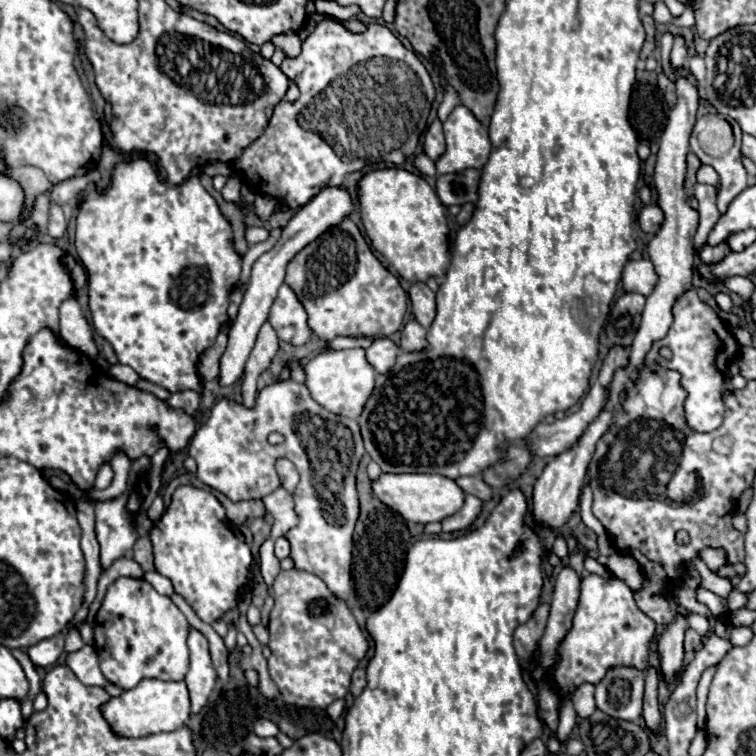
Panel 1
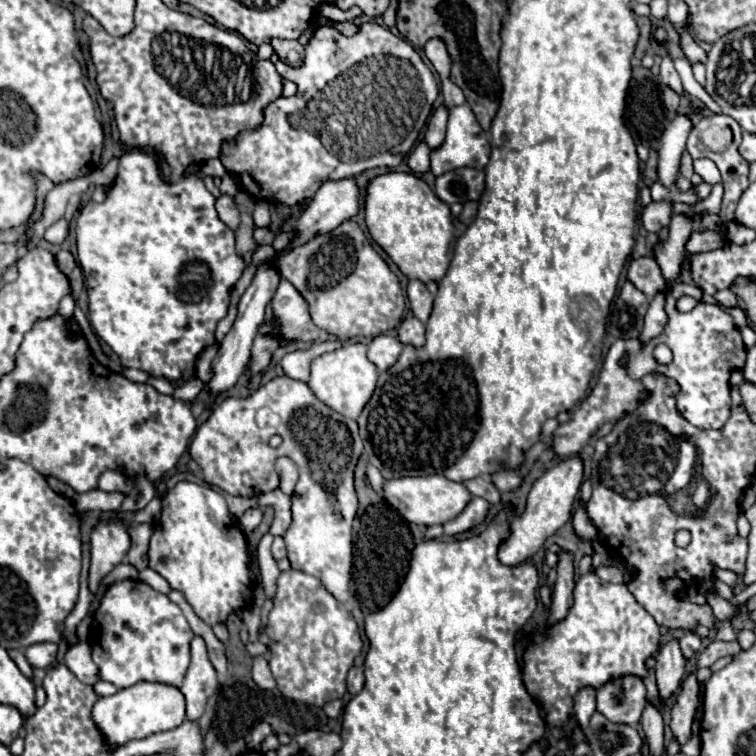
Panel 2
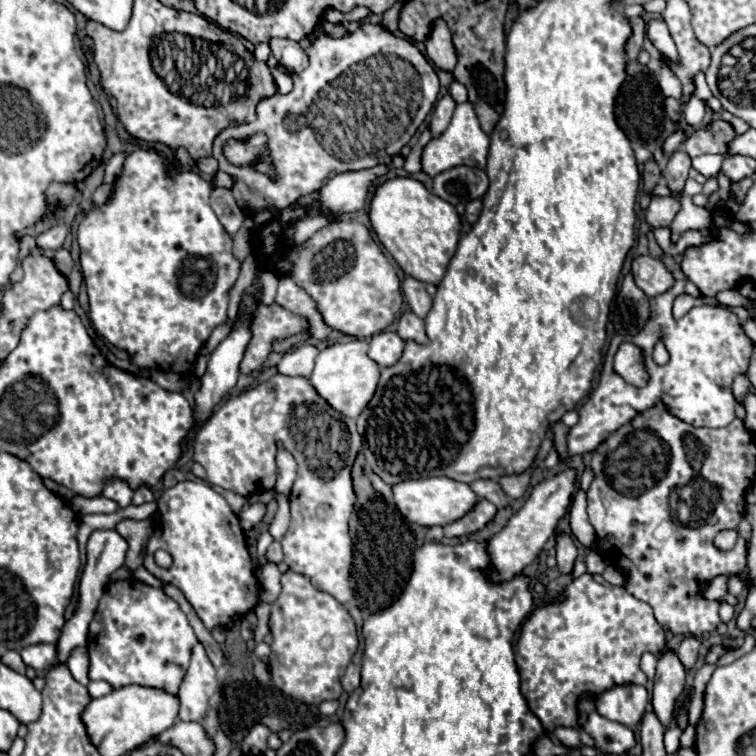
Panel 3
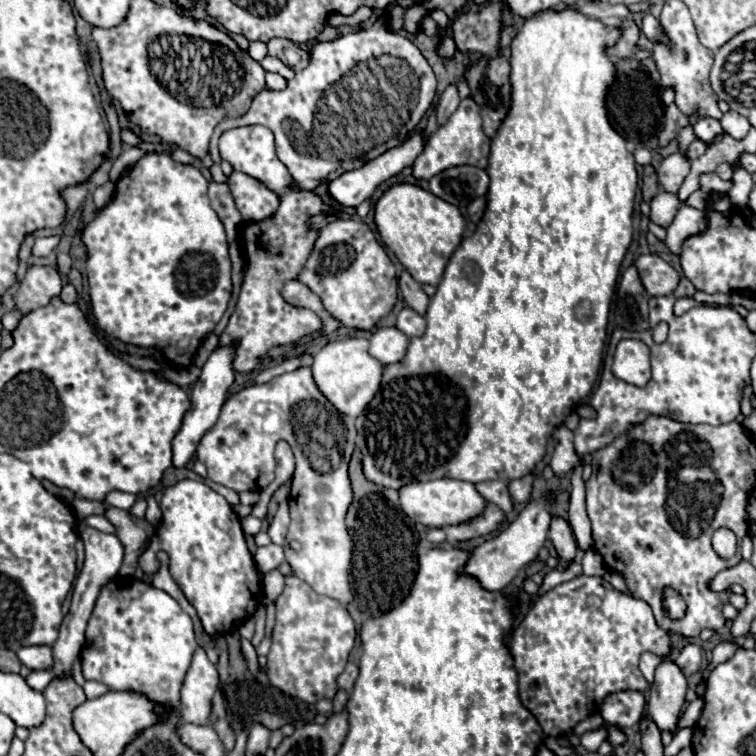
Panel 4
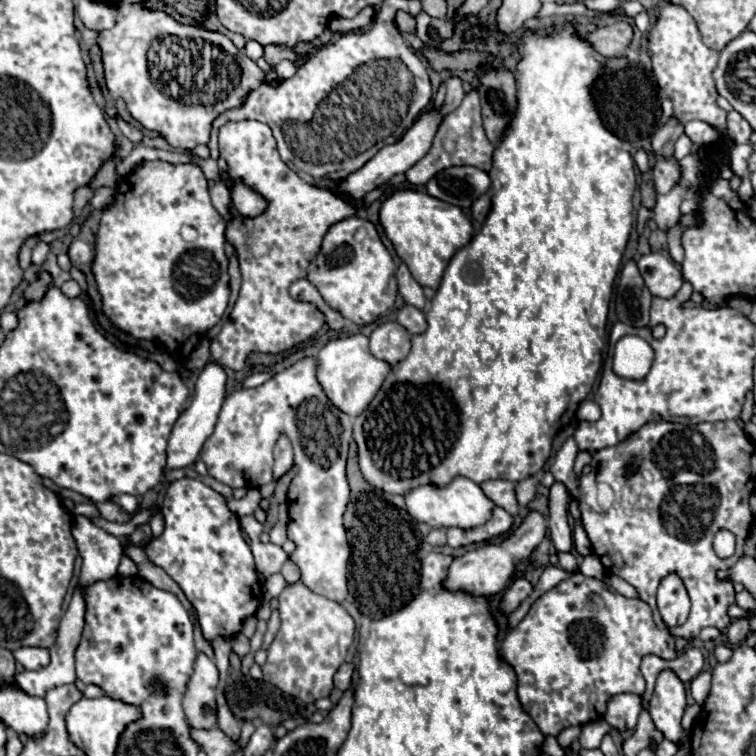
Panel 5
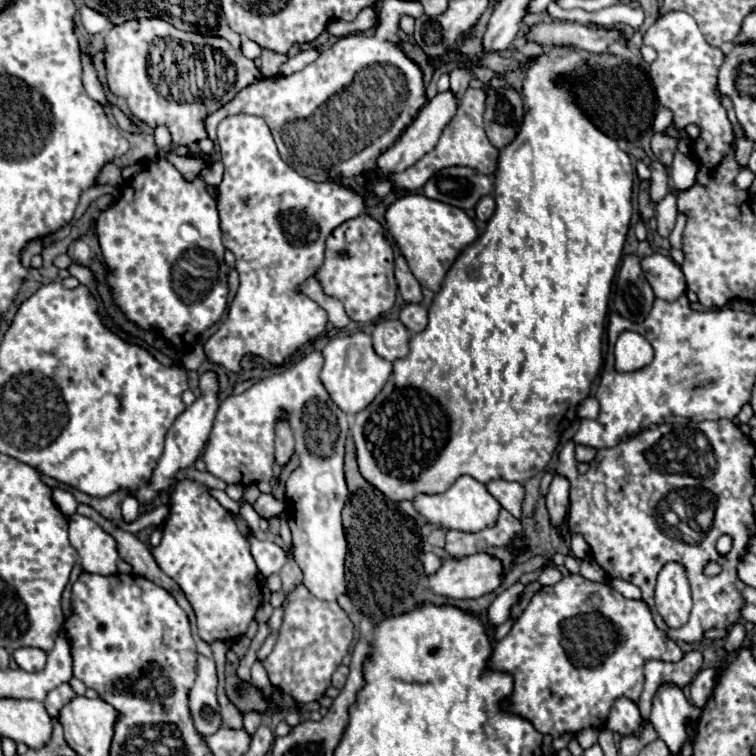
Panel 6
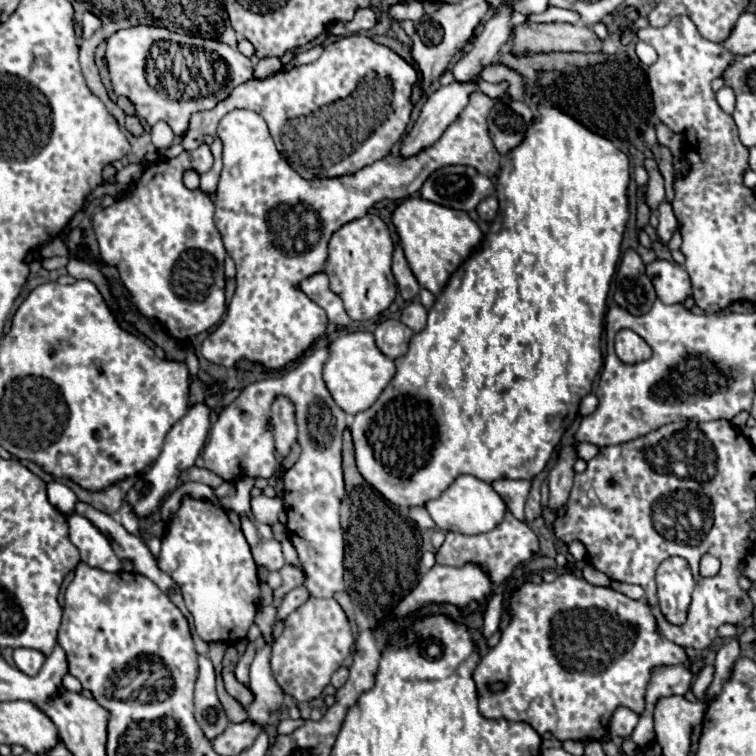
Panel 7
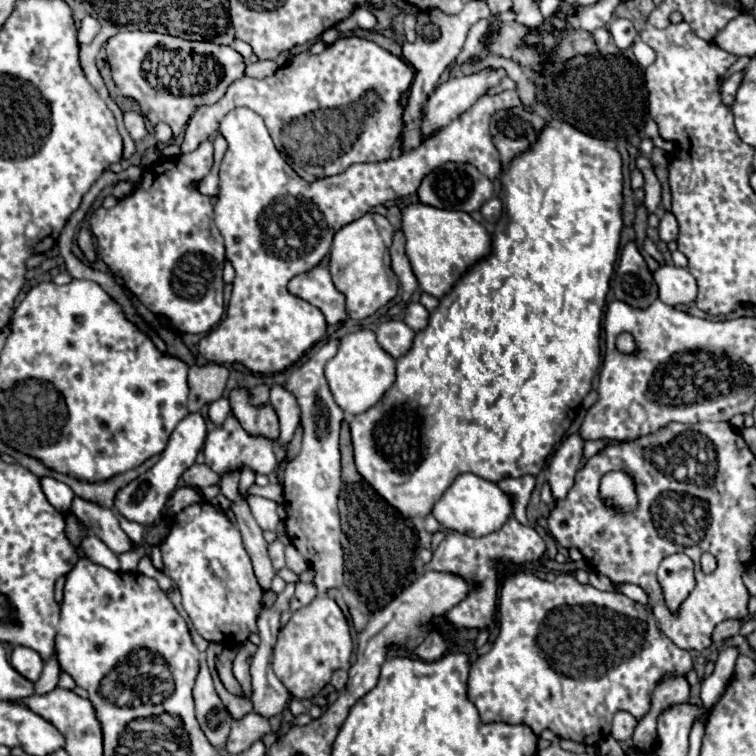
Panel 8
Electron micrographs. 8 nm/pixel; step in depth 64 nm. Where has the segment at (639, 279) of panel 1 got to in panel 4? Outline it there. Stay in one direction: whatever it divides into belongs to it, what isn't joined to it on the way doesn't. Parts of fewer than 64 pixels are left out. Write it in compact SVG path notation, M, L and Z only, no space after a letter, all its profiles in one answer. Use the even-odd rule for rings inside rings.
M646 254L646 256L638 256L634 262L642 286L646 288L648 296L666 296L668 292L672 292L678 284L678 272L664 262L660 256L656 254Z

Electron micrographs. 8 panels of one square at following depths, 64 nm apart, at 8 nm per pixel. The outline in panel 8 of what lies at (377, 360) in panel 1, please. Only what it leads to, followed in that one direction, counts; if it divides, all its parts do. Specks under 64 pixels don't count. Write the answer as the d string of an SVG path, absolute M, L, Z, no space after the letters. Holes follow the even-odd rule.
M388 320L378 326L376 338L382 350L386 350L392 358L400 358L412 346L414 330L408 328L402 320Z

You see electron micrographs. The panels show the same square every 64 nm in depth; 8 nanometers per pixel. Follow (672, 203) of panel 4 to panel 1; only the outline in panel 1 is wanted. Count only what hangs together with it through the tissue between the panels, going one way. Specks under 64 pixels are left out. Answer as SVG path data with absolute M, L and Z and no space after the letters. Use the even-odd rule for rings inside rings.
M652 204L652 206L644 206L642 212L638 214L640 228L642 228L644 232L650 232L650 234L658 232L662 220L664 220L664 214L660 212L660 208L658 208L656 204Z

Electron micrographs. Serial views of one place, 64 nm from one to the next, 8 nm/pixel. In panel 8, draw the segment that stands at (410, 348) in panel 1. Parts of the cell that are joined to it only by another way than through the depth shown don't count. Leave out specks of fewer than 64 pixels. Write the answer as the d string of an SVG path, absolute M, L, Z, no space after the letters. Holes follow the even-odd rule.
M412 302L406 306L406 312L404 312L404 322L414 330L422 330L426 324L428 324L428 310L420 304L420 302Z

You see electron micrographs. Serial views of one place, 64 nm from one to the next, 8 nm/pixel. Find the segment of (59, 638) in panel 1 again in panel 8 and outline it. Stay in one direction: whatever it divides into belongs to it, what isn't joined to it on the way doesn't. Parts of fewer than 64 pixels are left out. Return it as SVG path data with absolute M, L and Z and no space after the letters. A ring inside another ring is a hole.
M16 646L14 652L12 652L12 658L10 658L12 666L22 674L26 676L28 680L36 682L40 672L42 672L42 658L38 652L30 650L30 648L24 648L24 646Z

